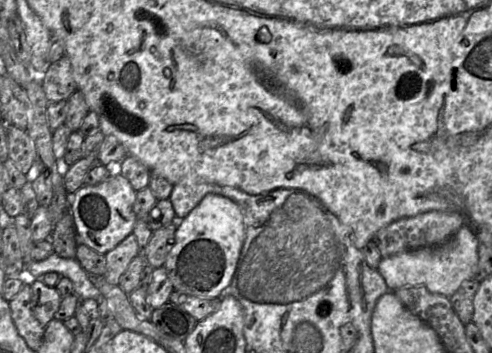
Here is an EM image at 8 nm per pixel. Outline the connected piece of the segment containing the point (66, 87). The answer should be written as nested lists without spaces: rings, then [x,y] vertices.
[[[67,56],[49,64],[42,87],[49,102],[67,101],[77,90],[72,66]]]

